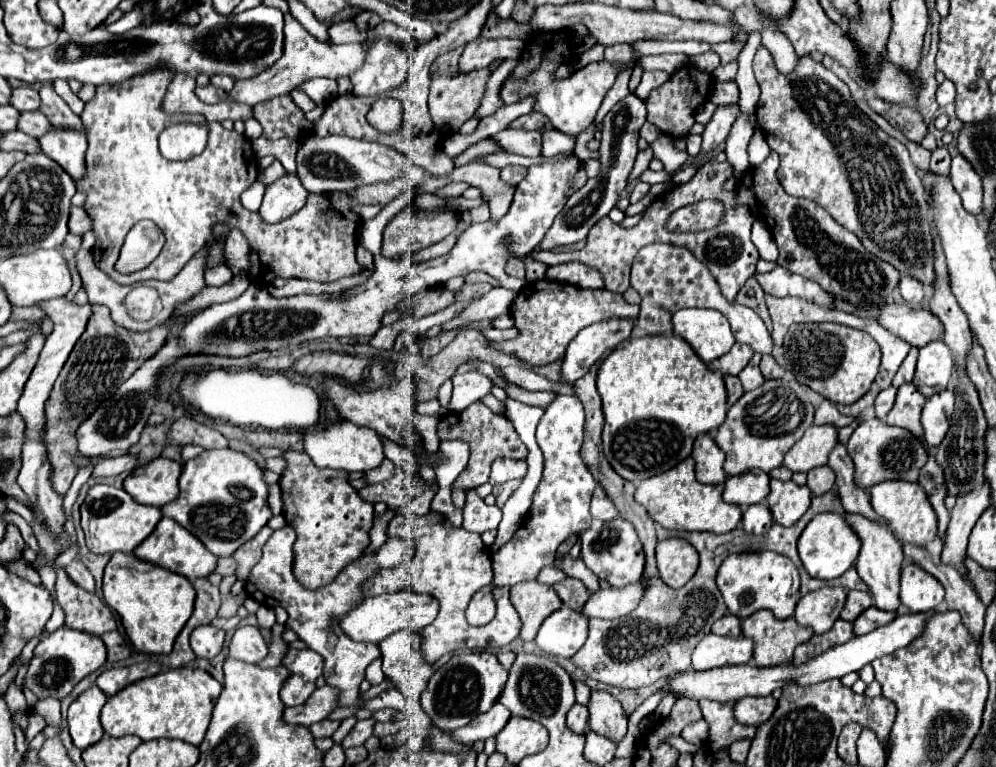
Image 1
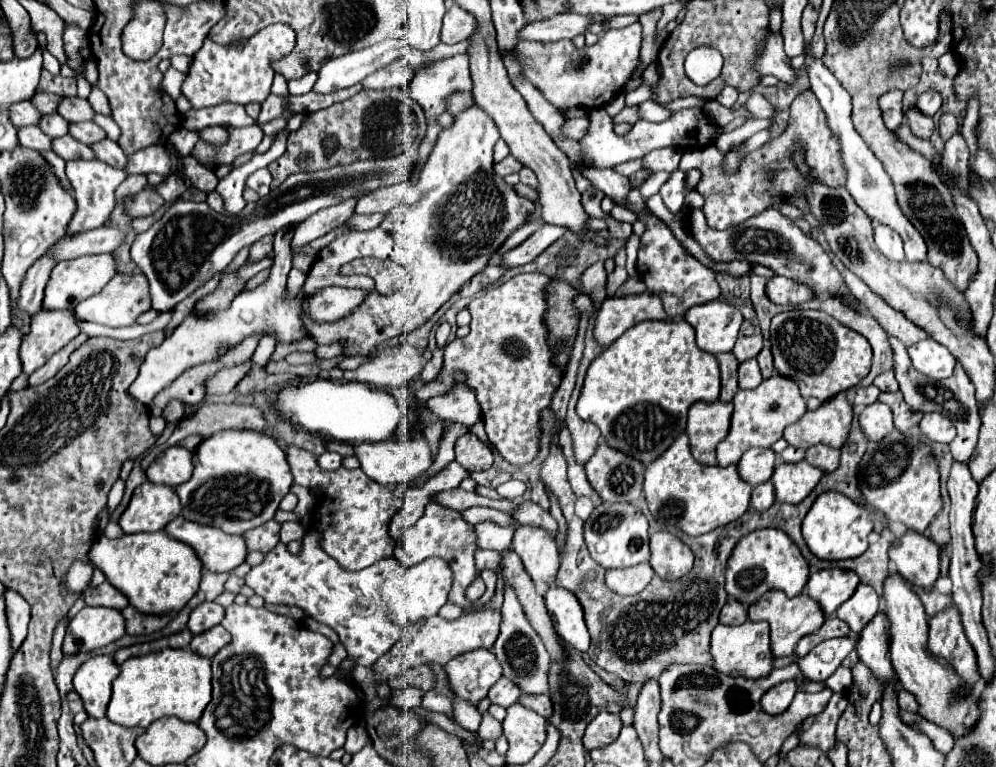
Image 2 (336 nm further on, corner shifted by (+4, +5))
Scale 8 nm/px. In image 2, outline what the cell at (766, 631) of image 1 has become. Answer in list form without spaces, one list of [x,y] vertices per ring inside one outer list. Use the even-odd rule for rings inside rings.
[[[768,591],[768,595],[762,595],[756,603],[748,607],[748,619],[752,621],[766,621],[770,625],[770,641],[772,641],[772,653],[776,657],[792,655],[796,643],[816,629],[822,627],[826,621],[824,611],[820,611],[820,605],[814,599],[808,599],[808,595],[800,593],[796,597],[786,597],[784,591]]]

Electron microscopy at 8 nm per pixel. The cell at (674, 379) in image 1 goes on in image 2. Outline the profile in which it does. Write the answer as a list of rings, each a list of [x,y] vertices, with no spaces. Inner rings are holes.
[[[642,321],[592,361],[576,411],[582,419],[598,425],[610,447],[648,465],[684,433],[690,405],[696,401],[714,403],[718,395],[718,361],[696,345],[690,323]]]

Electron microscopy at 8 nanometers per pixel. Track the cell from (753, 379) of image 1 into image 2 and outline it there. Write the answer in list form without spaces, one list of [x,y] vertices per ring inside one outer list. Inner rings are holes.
[[[748,359],[748,361],[740,363],[740,369],[738,369],[740,389],[754,389],[760,381],[762,381],[762,375],[760,375],[760,367],[758,367],[756,359]]]

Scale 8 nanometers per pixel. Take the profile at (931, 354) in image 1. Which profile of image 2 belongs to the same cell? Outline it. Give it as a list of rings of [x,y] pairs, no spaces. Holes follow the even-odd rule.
[[[924,339],[908,349],[912,365],[928,377],[934,379],[948,379],[954,373],[956,359],[954,355],[934,339]]]

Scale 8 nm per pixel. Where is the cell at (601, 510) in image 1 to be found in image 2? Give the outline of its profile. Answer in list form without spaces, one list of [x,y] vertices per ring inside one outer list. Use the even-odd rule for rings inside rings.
[[[606,443],[586,463],[586,475],[604,503],[634,503],[642,495],[644,463]]]

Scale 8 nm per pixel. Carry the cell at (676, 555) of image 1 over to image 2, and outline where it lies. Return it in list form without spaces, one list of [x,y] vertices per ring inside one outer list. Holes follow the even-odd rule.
[[[658,531],[650,535],[650,549],[652,549],[650,565],[654,573],[666,581],[676,581],[692,569],[694,563],[692,549],[672,533]]]

